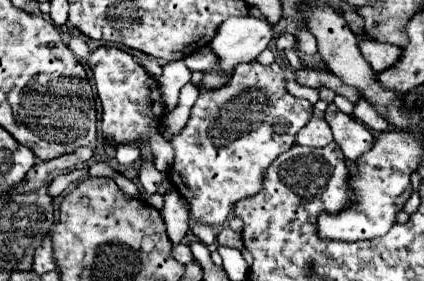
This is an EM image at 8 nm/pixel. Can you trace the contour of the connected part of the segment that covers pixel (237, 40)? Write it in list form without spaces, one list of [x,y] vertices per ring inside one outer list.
[[[245,16],[245,18],[229,18],[229,20],[225,20],[219,26],[217,36],[209,42],[209,48],[213,48],[213,54],[217,56],[219,66],[213,68],[213,70],[207,70],[203,74],[203,78],[199,82],[199,88],[201,90],[217,90],[217,88],[225,86],[231,80],[237,64],[241,64],[241,62],[253,62],[267,48],[267,44],[273,38],[273,30],[275,30],[275,26],[271,26],[263,18]]]

